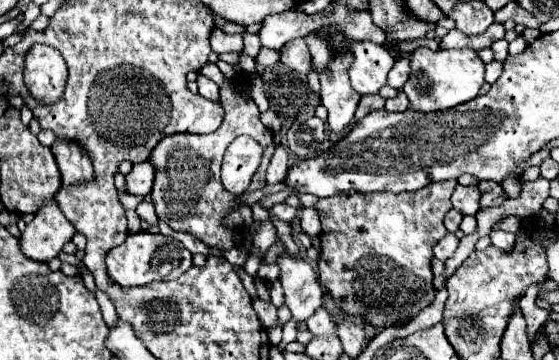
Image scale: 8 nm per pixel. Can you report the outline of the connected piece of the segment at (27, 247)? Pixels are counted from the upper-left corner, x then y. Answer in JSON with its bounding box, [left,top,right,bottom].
[20,199,74,263]

